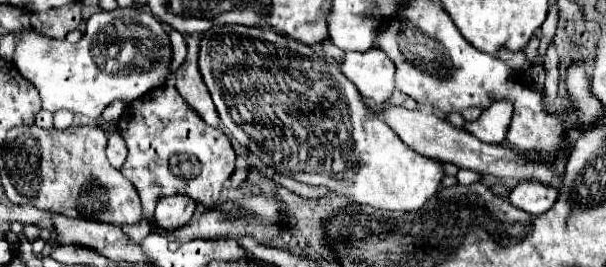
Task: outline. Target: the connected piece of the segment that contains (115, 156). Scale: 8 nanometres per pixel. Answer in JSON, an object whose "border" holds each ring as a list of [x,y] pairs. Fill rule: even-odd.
{"border":[[[113,133],[109,137],[109,143],[107,143],[107,157],[111,161],[111,165],[115,169],[121,169],[125,159],[127,159],[127,147],[125,147],[125,141],[119,133]]]}

